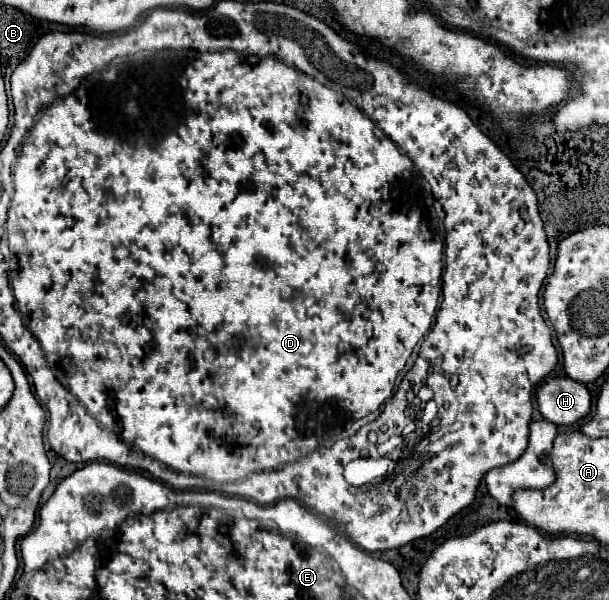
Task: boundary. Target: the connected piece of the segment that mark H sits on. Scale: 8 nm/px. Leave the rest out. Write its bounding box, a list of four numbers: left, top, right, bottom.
[536,377,590,425]

